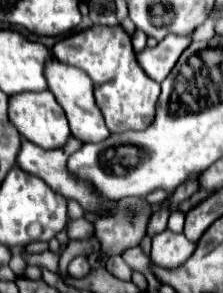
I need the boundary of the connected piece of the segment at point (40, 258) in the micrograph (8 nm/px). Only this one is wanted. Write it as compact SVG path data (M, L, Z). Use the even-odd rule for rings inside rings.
M50 251L36 253L36 255L28 255L28 257L26 257L26 253L22 253L22 257L28 261L28 265L44 265L44 267L48 267L54 273L58 271L58 255L54 255Z

